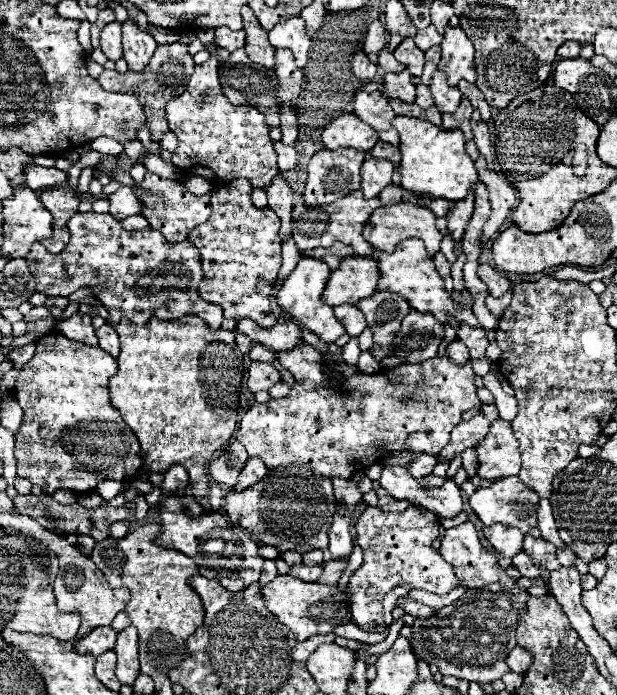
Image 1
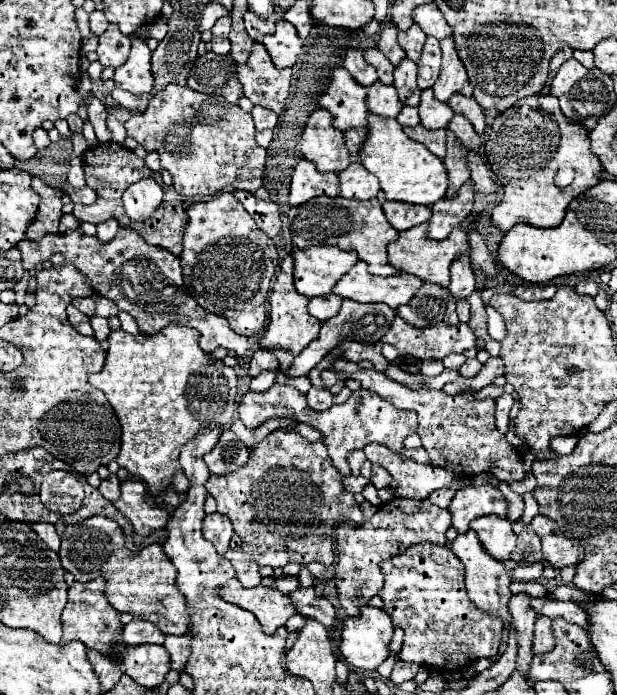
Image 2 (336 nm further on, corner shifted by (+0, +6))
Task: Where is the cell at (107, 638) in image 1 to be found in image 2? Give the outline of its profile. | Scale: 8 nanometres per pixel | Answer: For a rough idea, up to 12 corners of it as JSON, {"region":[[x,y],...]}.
{"region":[[142,619],[122,627],[126,645],[164,643],[164,633]]}

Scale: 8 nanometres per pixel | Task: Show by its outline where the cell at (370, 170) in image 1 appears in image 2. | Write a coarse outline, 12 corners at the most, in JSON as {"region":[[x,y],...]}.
{"region":[[360,161],[340,173],[340,195],[370,199],[380,191]]}

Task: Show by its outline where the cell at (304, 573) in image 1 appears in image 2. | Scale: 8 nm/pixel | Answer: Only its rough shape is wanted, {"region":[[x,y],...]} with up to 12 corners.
{"region":[[282,575],[272,587],[292,593],[300,587],[298,577]]}

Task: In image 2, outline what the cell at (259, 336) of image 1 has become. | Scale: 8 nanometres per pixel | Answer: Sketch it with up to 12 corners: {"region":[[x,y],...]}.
{"region":[[332,357],[394,407],[416,411],[432,465],[524,479],[494,425],[494,399],[408,389]]}

